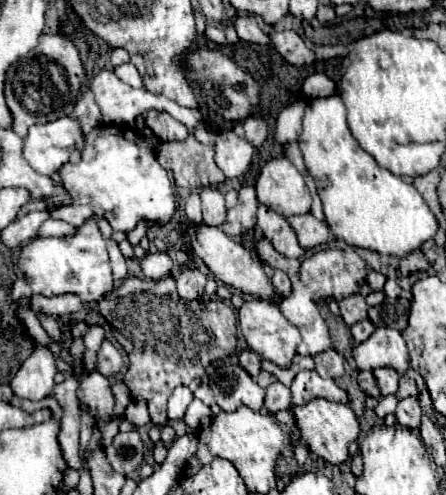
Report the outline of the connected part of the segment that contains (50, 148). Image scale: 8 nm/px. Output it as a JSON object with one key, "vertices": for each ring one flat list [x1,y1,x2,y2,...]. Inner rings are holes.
{"vertices":[[64,116,54,122,32,126,24,140,24,158,32,168,44,176,52,176,64,162,68,162,72,148,84,146,84,136,76,120]]}

